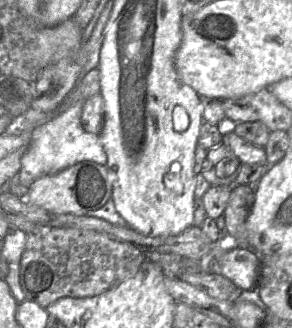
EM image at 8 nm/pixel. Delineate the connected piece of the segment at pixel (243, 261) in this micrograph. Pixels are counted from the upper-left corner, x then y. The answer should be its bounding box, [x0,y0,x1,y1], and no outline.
[219,246,259,290]

